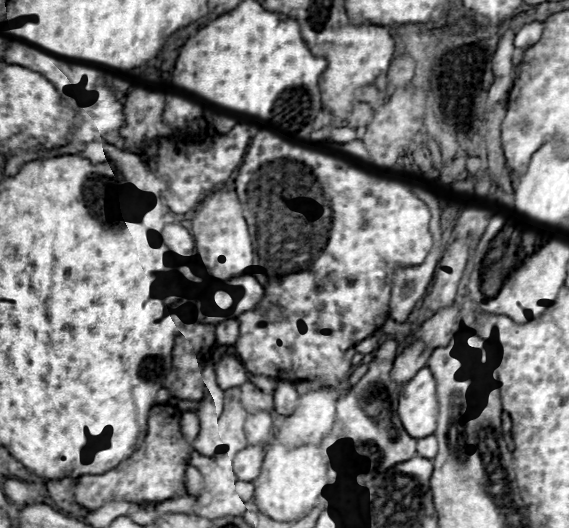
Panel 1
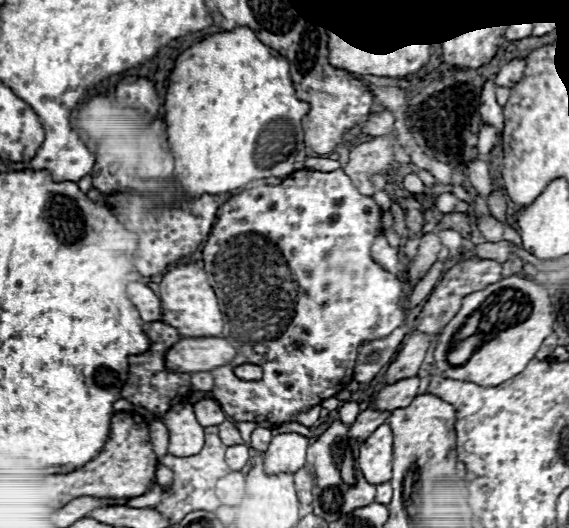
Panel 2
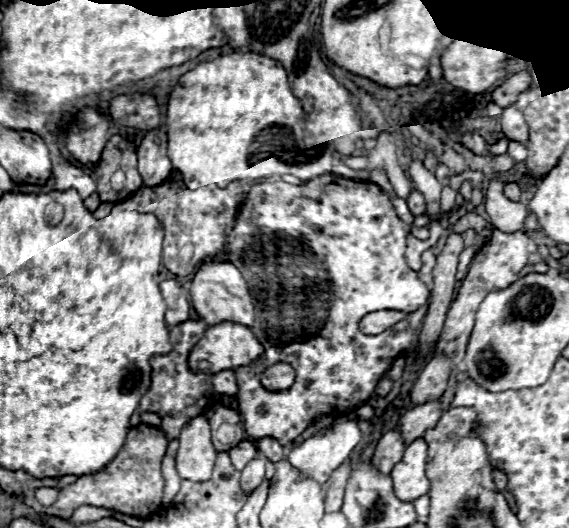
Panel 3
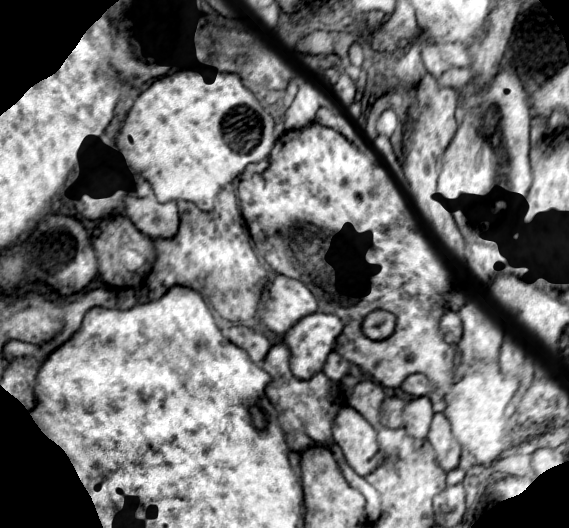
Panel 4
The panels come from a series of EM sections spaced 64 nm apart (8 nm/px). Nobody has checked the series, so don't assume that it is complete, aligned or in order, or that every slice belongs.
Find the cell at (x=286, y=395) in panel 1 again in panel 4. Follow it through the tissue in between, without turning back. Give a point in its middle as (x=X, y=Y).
(x=418, y=385)

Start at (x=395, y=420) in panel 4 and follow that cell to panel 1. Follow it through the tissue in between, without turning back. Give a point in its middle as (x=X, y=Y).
(x=255, y=402)

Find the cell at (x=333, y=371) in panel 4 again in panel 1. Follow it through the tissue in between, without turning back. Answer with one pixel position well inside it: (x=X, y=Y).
(x=228, y=333)

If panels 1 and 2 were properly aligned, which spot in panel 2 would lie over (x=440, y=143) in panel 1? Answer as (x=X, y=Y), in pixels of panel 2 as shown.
(x=433, y=176)

